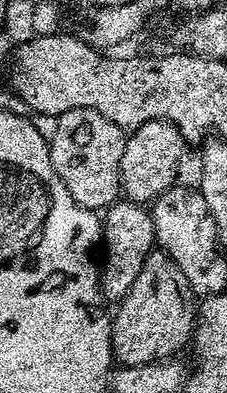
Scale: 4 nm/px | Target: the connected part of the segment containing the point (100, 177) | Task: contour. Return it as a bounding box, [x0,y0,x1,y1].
[49,109,127,210]

